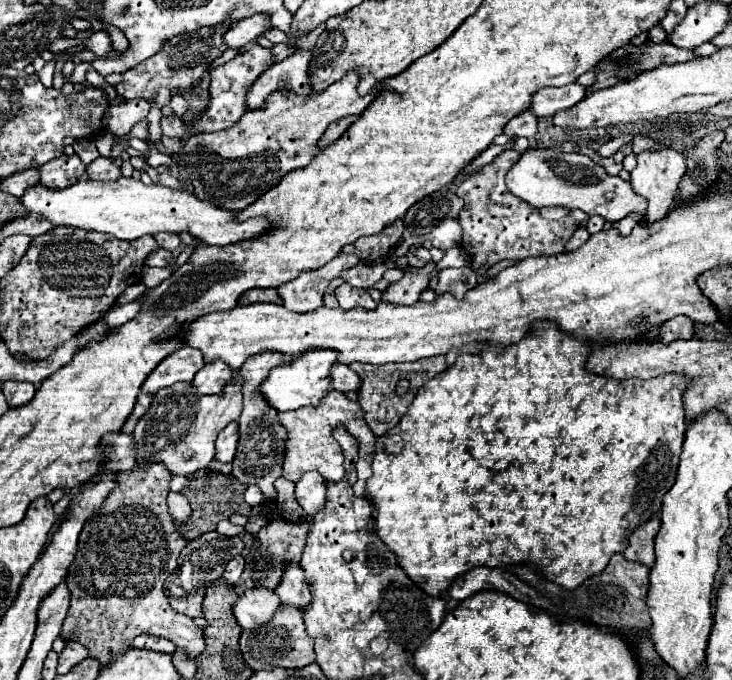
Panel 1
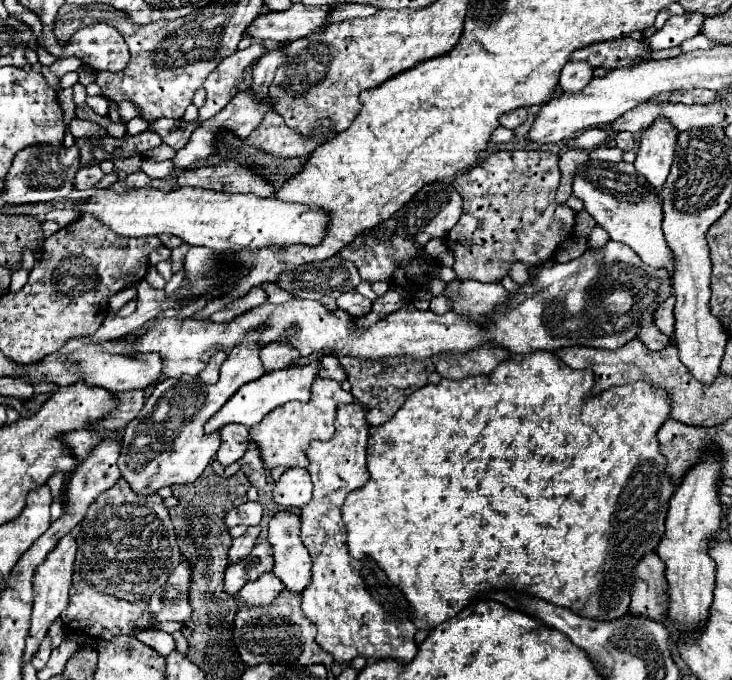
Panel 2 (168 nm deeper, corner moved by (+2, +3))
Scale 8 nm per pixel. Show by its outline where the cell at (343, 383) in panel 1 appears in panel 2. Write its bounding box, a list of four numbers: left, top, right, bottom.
[320,356,346,382]

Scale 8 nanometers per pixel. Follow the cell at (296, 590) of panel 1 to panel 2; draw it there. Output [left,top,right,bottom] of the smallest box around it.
[268,512,312,592]

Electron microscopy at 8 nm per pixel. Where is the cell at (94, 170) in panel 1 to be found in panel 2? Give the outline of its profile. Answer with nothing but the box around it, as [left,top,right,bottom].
[74,166,102,190]

